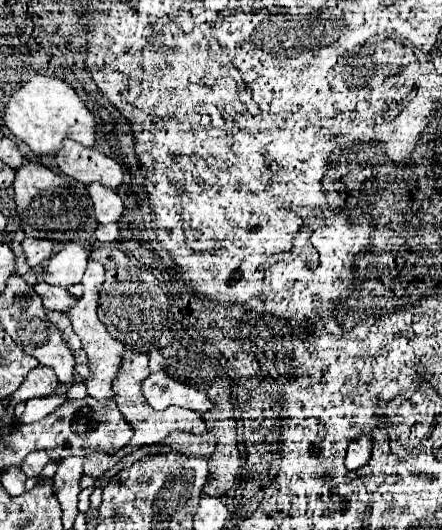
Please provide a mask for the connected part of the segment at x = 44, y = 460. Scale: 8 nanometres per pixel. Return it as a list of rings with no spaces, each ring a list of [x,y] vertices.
[[[33,451],[33,455],[25,459],[21,469],[27,473],[27,477],[39,477],[47,463],[49,463],[49,455],[45,451]]]

